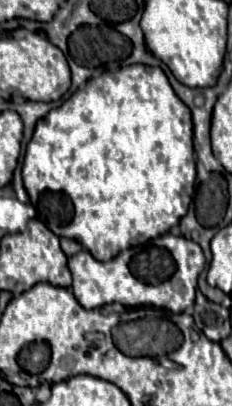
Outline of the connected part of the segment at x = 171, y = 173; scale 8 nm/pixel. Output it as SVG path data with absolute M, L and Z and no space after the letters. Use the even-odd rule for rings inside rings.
M126 66L118 70L103 72L101 75L90 79L82 90L78 90L74 96L70 96L62 106L50 110L36 126L32 140L28 142L22 166L22 178L24 188L30 196L30 204L38 212L38 220L46 222L46 226L56 234L64 238L72 238L80 242L96 260L110 260L118 252L148 242L156 236L166 234L178 220L186 214L188 204L194 194L194 180L196 180L196 160L194 160L194 148L192 148L192 118L188 106L176 96L172 90L166 74L162 68L154 66Z

